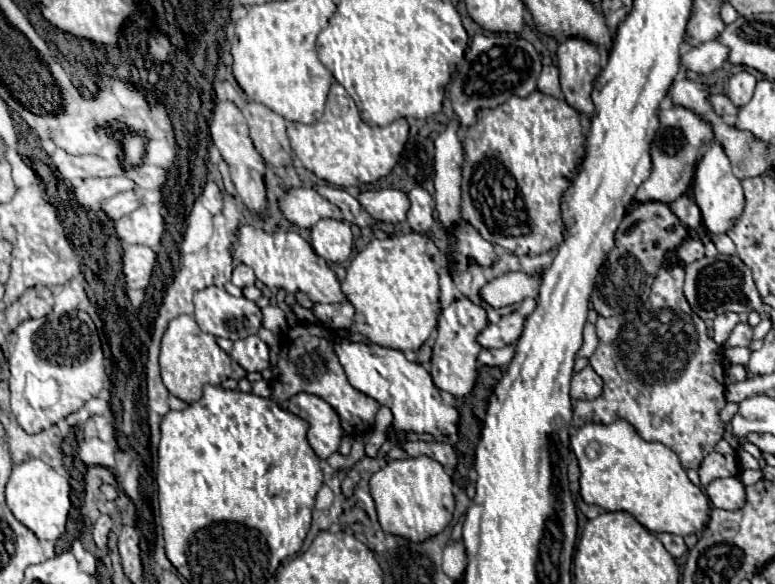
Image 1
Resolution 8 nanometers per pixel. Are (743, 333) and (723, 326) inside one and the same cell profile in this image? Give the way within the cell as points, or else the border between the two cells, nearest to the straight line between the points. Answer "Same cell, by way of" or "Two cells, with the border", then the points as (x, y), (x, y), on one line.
Two cells, with the border (724, 348), (724, 344), (727, 342), (727, 339), (731, 336), (733, 329), (740, 322)

